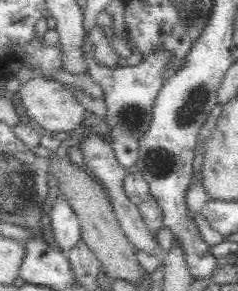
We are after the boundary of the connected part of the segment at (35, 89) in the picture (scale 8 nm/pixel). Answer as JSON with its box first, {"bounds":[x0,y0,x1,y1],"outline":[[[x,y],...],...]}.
{"bounds":[17,77,84,134],"outline":[[[46,77],[31,78],[24,81],[17,92],[30,118],[53,134],[72,131],[83,121],[84,108],[60,81]]]}

